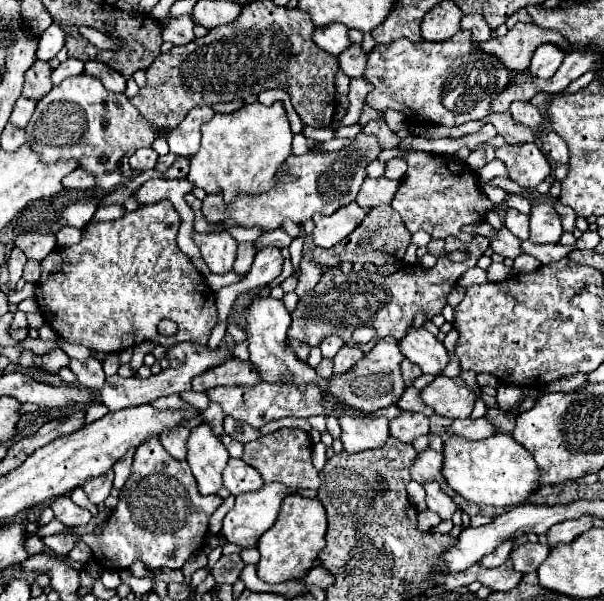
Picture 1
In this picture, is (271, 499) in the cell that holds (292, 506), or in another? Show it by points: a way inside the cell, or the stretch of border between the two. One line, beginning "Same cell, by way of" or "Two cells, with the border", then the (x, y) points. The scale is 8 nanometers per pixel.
Two cells, with the border (256, 547), (261, 535), (275, 524), (281, 503), (285, 500), (285, 497), (297, 494), (301, 495), (301, 497), (316, 498)

